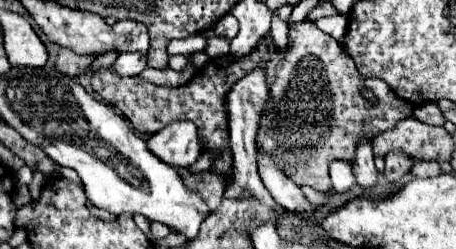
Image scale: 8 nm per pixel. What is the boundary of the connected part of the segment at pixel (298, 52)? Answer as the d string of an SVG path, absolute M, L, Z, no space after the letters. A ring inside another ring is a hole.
M299 21L289 25L289 47L285 53L271 55L265 59L265 71L267 71L267 85L269 85L269 105L265 107L265 117L261 117L261 129L257 135L257 143L273 153L273 159L279 161L281 169L289 179L293 179L297 185L309 185L319 191L331 189L329 179L329 161L333 159L345 159L353 161L353 149L357 145L357 137L361 137L361 117L369 117L369 133L373 137L389 127L393 127L399 119L405 119L413 113L409 109L401 109L397 105L397 97L393 93L387 93L387 99L381 103L371 103L361 89L369 89L369 77L363 77L353 59L347 55L343 45L335 41L331 35L323 33L315 23L311 21Z

